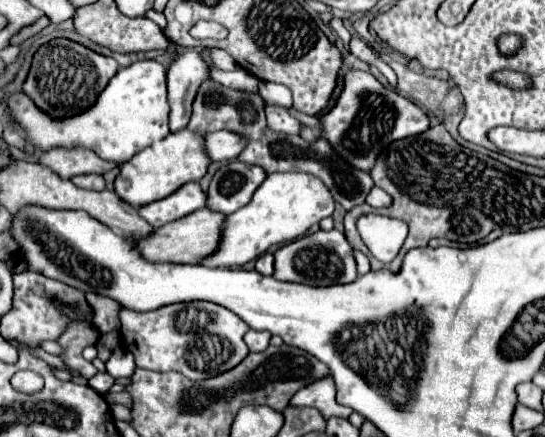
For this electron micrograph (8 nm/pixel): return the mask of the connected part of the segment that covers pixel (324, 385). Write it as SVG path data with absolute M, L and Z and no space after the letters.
M329 376L319 378L317 382L307 384L305 388L301 388L293 398L291 398L293 406L315 406L317 410L323 412L325 418L331 416L341 416L341 418L349 418L349 414L353 412L347 406L337 404L335 400L335 382Z

